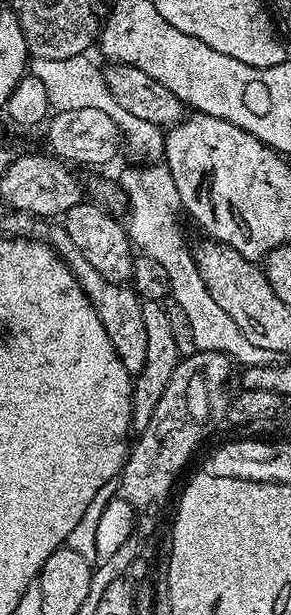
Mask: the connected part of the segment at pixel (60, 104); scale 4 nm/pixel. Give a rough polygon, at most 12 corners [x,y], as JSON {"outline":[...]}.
{"outline":[[87,54],[32,59],[50,108],[99,109],[129,164],[161,162],[163,128],[118,105]]}

